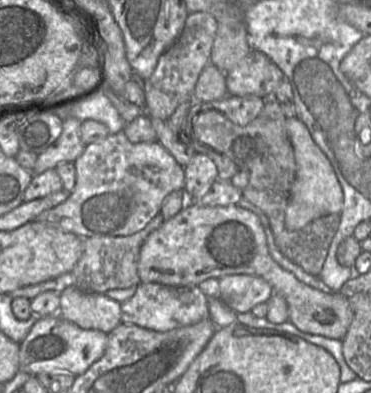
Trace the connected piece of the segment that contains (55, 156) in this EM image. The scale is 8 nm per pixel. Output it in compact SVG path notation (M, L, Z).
M70 117L64 120L63 130L62 130L61 135L53 144L51 144L47 149L45 149L42 153L38 155L38 158L37 158L37 161L35 163L33 170L28 170L28 171L31 171L34 176L34 175L41 174L48 169L55 168L61 162L74 162L83 152L84 147L85 147L85 144L82 142L80 138L80 126L82 122L83 121L80 121L79 119L74 118L74 117Z

